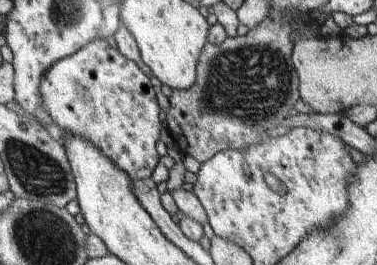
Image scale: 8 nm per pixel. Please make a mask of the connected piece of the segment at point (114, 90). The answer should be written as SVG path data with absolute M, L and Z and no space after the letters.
M99 38L79 50L75 55L54 63L41 82L45 107L67 133L90 139L101 148L123 171L134 180L151 178L159 165L161 155L157 141L161 139L161 109L151 79L143 73L136 61L123 55L118 47L111 47L104 38Z

